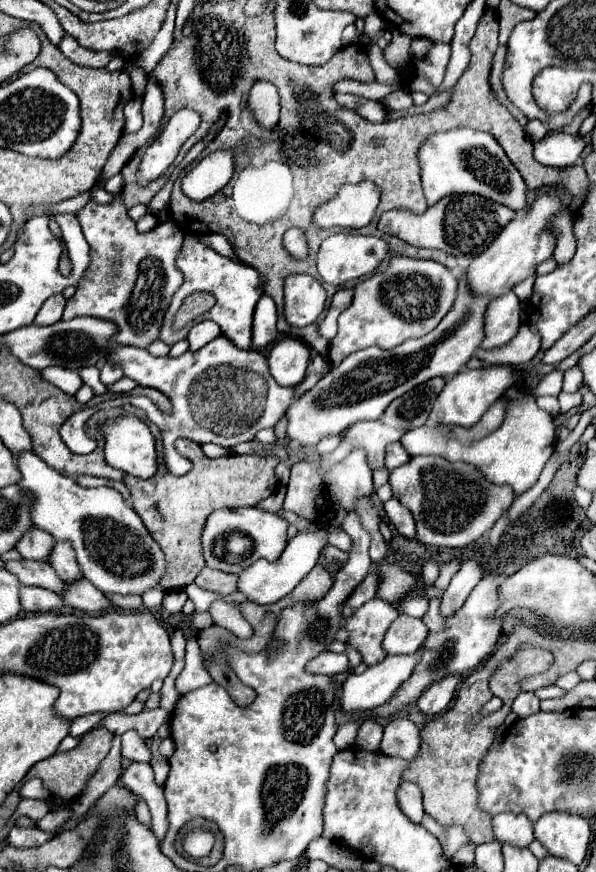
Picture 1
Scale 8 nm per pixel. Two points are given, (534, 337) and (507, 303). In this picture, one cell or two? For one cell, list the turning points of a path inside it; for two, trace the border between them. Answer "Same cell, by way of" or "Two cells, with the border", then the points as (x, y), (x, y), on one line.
Two cells, with the border (481, 347), (488, 351), (509, 344), (510, 340), (519, 332), (519, 327), (523, 321)

